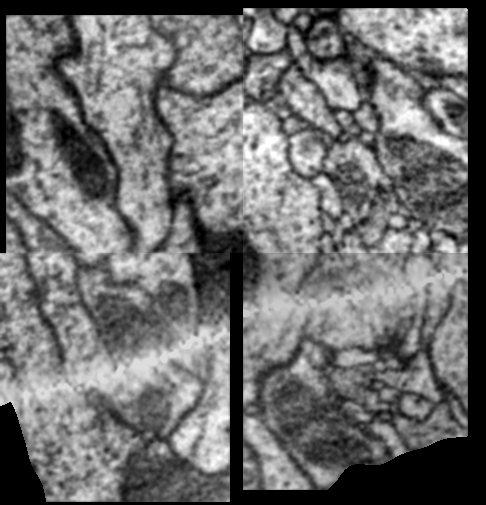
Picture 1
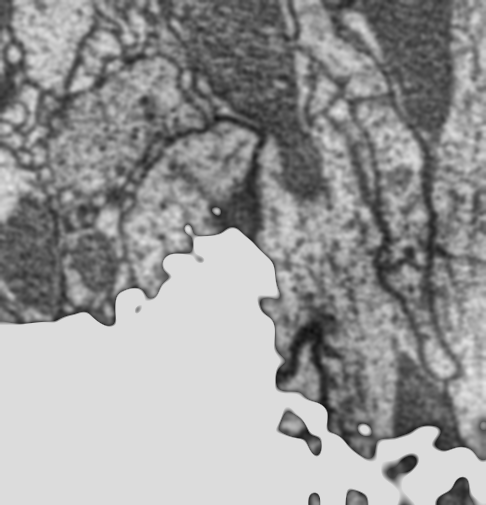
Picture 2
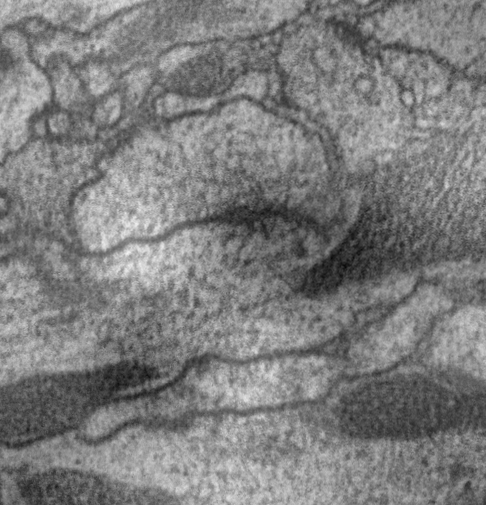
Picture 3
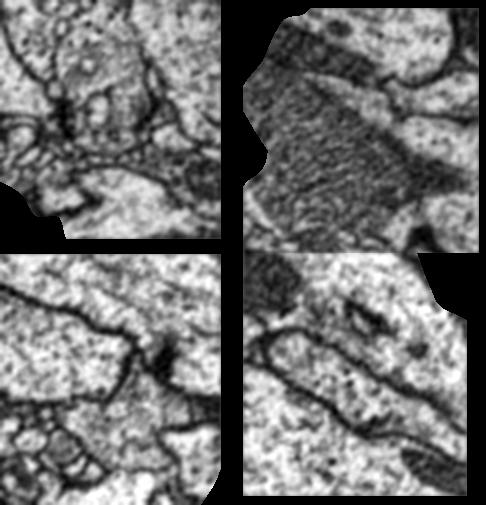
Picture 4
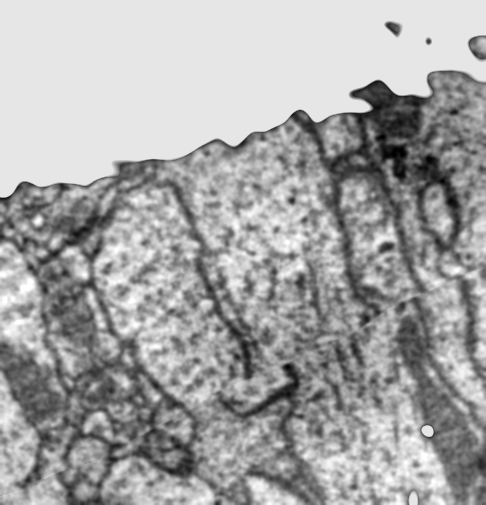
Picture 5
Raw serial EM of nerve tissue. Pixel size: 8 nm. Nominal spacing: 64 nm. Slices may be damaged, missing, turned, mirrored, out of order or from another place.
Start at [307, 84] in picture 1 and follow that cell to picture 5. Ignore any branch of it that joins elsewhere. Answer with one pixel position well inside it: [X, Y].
[124, 411]

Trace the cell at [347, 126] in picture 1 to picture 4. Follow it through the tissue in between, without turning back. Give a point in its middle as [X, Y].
[23, 480]

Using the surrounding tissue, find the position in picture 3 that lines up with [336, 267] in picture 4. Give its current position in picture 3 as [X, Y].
[327, 470]

